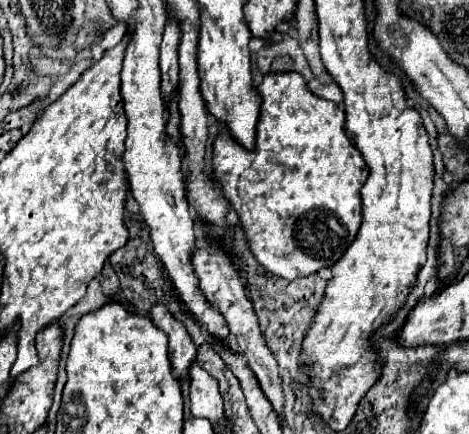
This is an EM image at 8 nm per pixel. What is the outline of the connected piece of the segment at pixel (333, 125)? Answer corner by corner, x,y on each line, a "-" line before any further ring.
268,72
264,76
264,80
256,86
256,92
262,98
260,104
260,116
258,116
258,124
256,124
256,148
254,150
244,150
244,146
240,146
226,128
220,128
216,140
214,140
214,150
212,150
212,174
214,180
222,186
224,198
230,202
230,206
236,210
238,218
240,218
240,226
244,230
246,242
250,252
254,254
254,258
258,260
258,264
280,276
286,280
296,280
300,276
310,276
314,272
318,272
322,266
332,266
348,248
348,244
354,240
360,222
362,222
362,198
360,198
360,188
364,186
366,178
368,178
368,166
360,154
360,150
352,144
352,140
346,136
344,132
344,110
324,98
318,98
316,94
312,94
306,86
306,80
298,74
298,72

